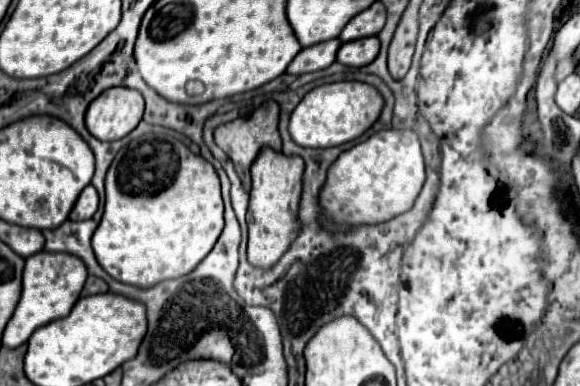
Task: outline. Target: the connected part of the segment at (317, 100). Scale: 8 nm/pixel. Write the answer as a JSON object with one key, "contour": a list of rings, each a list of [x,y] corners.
{"contour":[[[333,82],[313,88],[303,96],[297,108],[291,114],[289,132],[291,138],[305,148],[331,148],[345,144],[349,140],[359,138],[365,130],[369,130],[381,110],[383,110],[383,96],[379,90],[365,82]]]}

